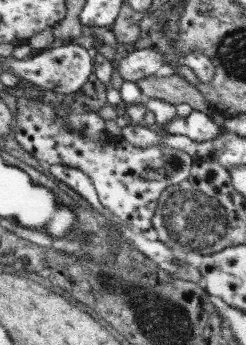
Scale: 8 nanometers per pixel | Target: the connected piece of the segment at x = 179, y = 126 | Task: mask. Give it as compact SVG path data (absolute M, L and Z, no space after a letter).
M192 110L187 117L179 117L169 122L169 124L159 124L169 135L187 136L195 142L207 142L215 140L223 134L225 128L219 127L211 117L203 112Z

